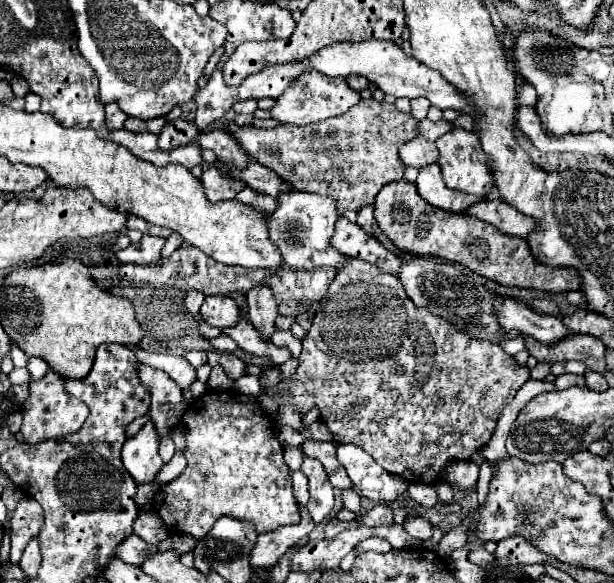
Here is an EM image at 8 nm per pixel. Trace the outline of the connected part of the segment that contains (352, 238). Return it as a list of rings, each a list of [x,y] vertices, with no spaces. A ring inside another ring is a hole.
[[[340,216],[336,222],[332,246],[346,256],[378,266],[388,274],[396,274],[398,268],[402,266],[402,260],[394,252],[386,250],[376,238],[366,236],[366,232],[358,224],[352,224],[344,216]]]

